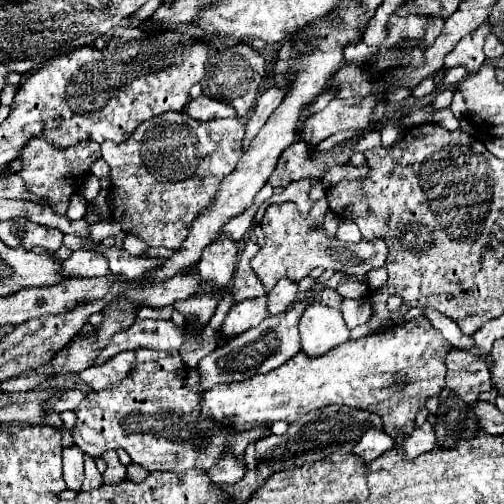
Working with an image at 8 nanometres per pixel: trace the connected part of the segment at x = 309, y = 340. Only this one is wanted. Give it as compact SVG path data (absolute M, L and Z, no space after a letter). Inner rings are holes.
M320 301L306 307L298 331L302 349L308 357L324 355L328 349L350 339L350 329L346 327L342 313L322 305Z

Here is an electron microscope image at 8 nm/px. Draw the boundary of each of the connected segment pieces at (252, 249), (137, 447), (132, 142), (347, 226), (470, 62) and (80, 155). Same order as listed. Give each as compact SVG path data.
M248 241L242 251L242 259L240 259L240 265L234 273L234 283L230 289L234 305L244 299L256 299L256 297L268 293L268 291L264 291L264 285L260 283L260 279L254 275L252 267L250 267L250 259L254 257L256 251L258 251L258 245L254 241Z
M138 349L136 363L140 363L140 371L134 371L128 379L124 379L124 383L120 383L112 389L104 389L104 391L90 391L86 395L86 399L78 405L78 409L76 409L78 421L72 429L72 435L74 435L76 445L84 453L98 457L110 449L112 451L124 449L130 455L132 463L138 463L146 471L158 469L158 471L184 473L188 469L202 469L204 471L204 469L212 467L216 463L216 459L220 459L222 451L226 451L226 449L232 449L236 455L242 455L248 443L254 443L264 437L266 427L256 427L252 431L228 435L224 431L224 427L220 427L218 423L208 423L208 419L200 419L198 411L200 411L202 393L184 389L186 369L182 367L178 351Z
M184 111L162 113L152 117L130 135L130 139L122 143L102 143L102 159L108 163L112 173L112 203L114 203L114 221L120 221L122 229L130 235L140 237L150 247L168 247L178 249L180 243L188 237L188 229L196 221L196 215L212 203L212 195L216 195L222 179L230 175L242 157L242 137L244 123L236 119L216 119L216 121L194 121L184 115Z
M342 219L340 225L338 225L338 231L336 231L336 237L340 241L360 241L362 235L358 231L358 225L350 219Z
M482 23L474 33L466 35L444 59L444 71L452 67L464 67L468 73L474 73L480 65L486 63L486 55L482 53L484 37L490 33L488 23Z
M36 137L36 139L30 139L26 147L20 151L20 159L22 159L22 169L18 173L4 169L2 177L10 177L10 175L22 177L30 193L42 197L56 215L66 215L70 197L80 191L82 181L90 177L90 169L94 161L100 159L100 145L96 141L84 141L84 143L78 143L76 147L62 149L62 147L52 147L52 143Z

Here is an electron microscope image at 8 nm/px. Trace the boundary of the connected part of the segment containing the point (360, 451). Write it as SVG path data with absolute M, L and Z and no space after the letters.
M372 427L364 433L364 437L356 443L354 447L354 455L362 457L364 463L374 461L376 457L380 457L382 453L386 453L388 449L392 449L392 439L388 439L388 433Z

